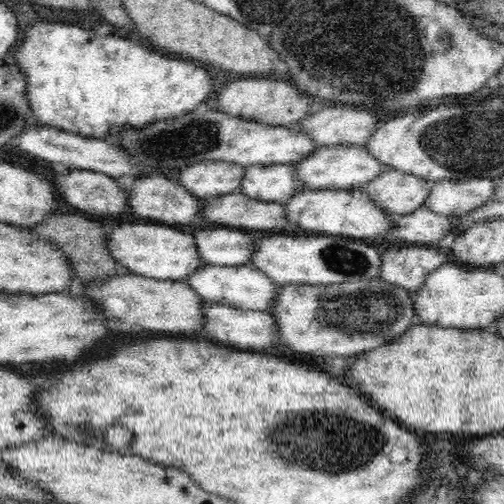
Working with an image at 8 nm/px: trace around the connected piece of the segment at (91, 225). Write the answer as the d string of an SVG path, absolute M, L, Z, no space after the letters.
M62 211L50 214L44 222L28 227L31 234L38 236L43 242L54 245L65 255L72 276L80 278L84 285L92 280L104 280L108 276L128 274L128 269L116 263L110 256L107 245L106 228L100 222L93 222L79 215L68 215Z

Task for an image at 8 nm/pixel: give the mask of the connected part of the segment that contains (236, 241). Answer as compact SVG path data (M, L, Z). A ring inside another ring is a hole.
M217 227L198 229L191 236L203 264L240 266L249 264L253 254L253 241L259 234L230 227Z

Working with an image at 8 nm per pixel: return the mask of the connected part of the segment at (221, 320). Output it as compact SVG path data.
M202 302L202 330L210 334L214 342L226 342L242 350L269 350L276 342L276 323L268 311L245 311L228 305L212 305Z

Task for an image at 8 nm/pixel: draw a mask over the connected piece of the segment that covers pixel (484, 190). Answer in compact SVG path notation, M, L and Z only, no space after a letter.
M440 179L428 181L430 192L424 206L439 215L464 215L484 204L492 196L492 179L453 181Z

